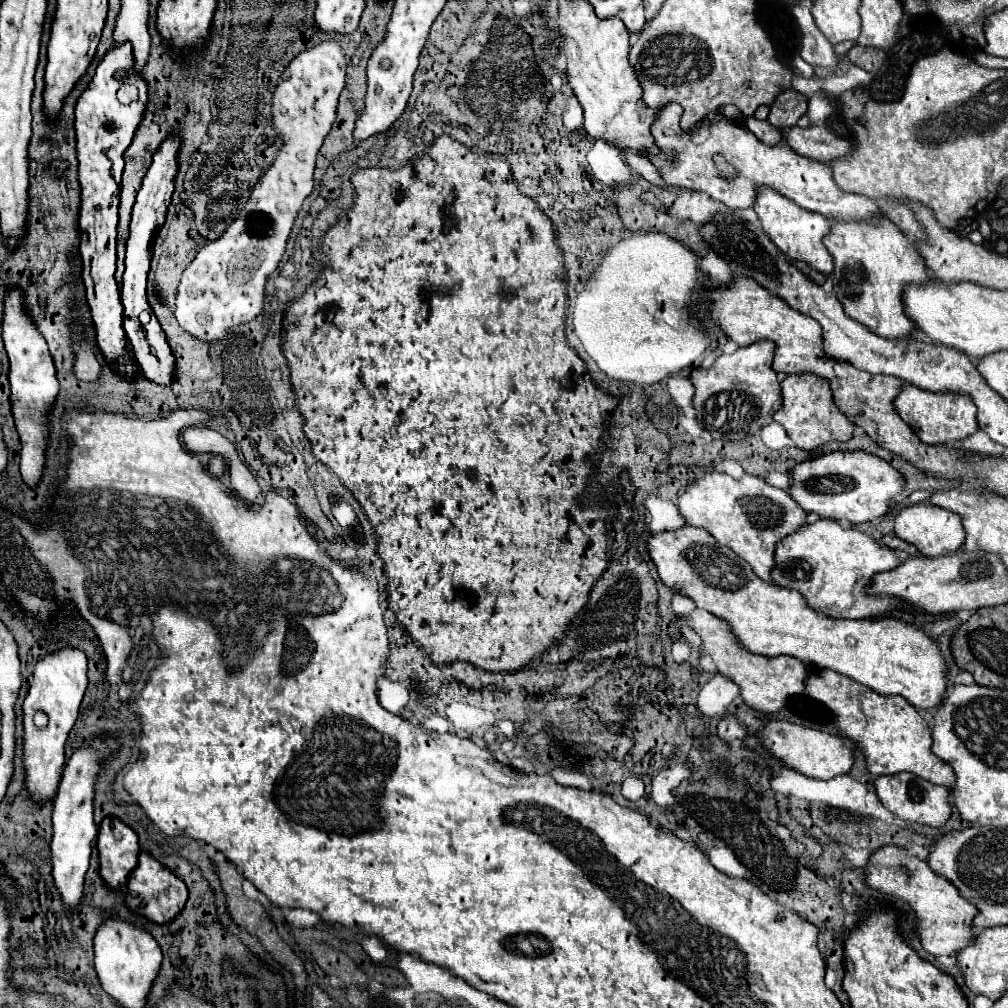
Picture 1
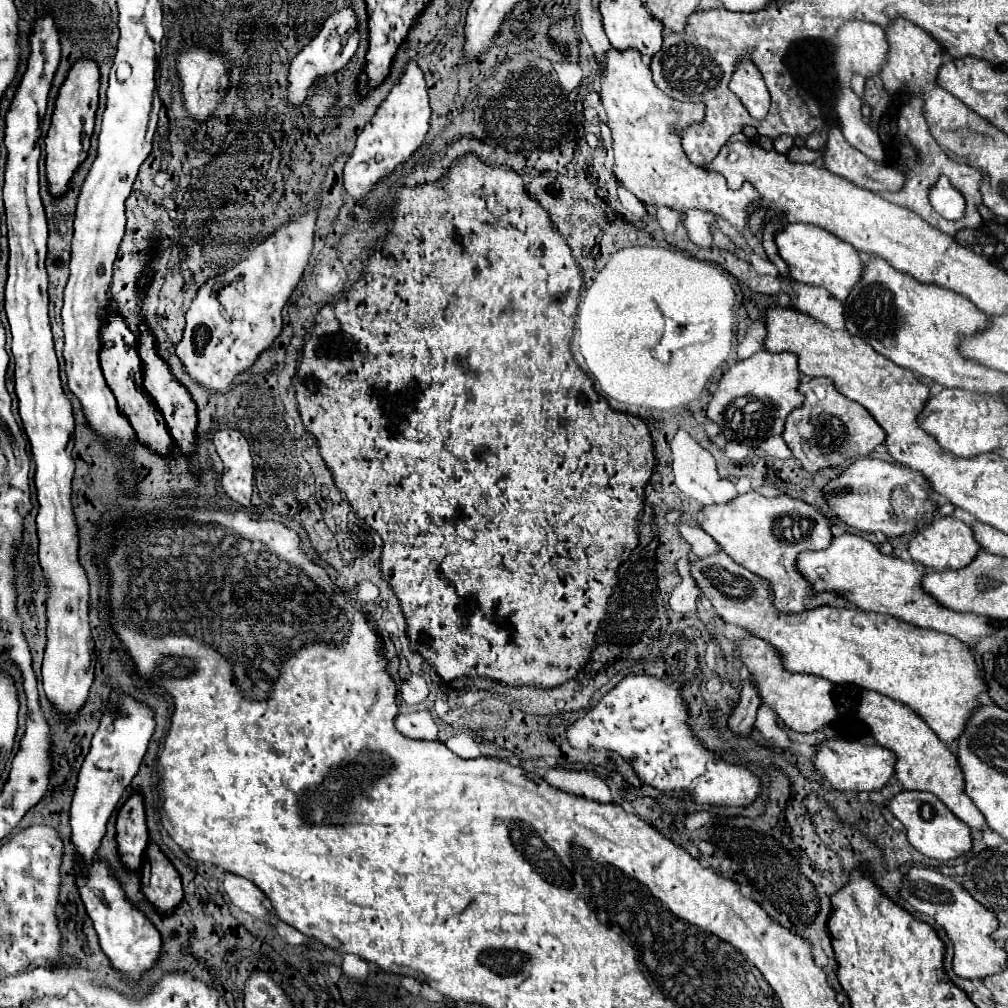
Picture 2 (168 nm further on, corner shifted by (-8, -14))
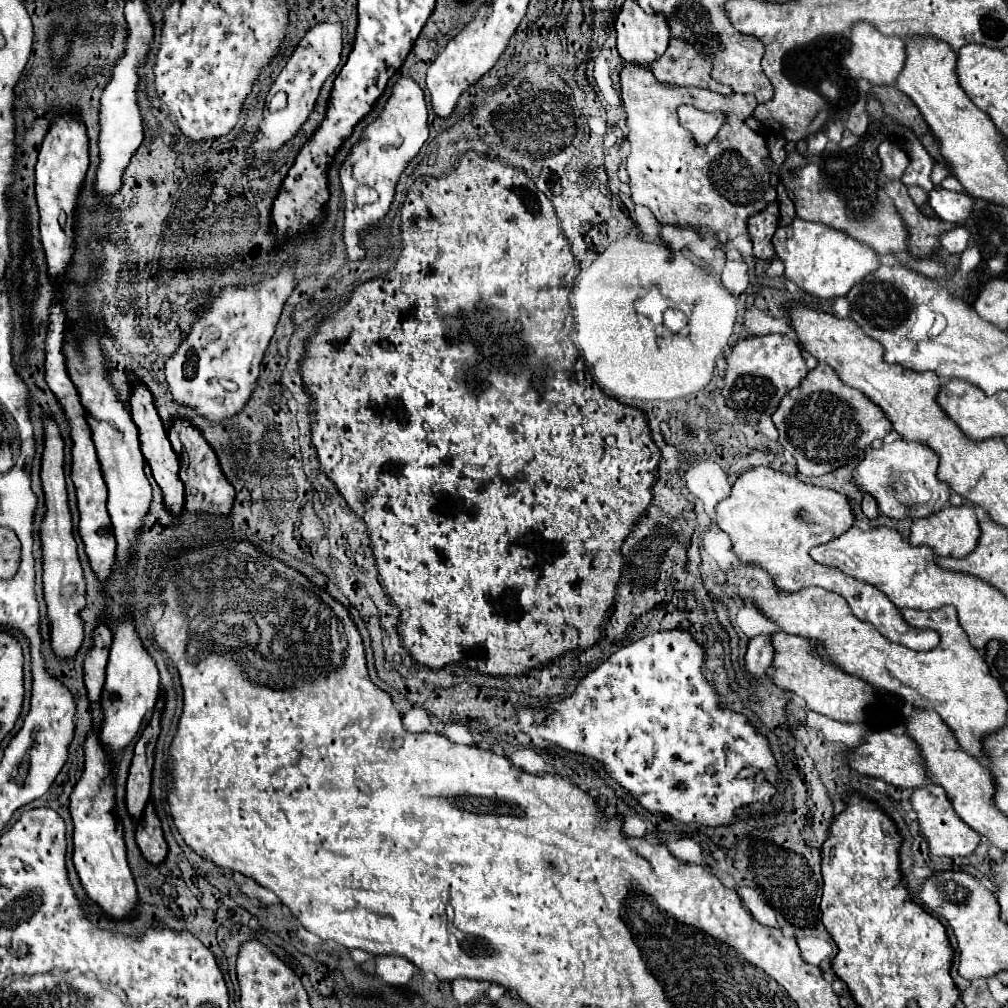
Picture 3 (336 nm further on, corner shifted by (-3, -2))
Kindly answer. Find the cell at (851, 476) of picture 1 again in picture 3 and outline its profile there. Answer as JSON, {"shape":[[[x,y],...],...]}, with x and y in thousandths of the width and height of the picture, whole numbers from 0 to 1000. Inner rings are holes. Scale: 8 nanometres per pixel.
{"shape":[[[888,438],[872,445],[864,445],[860,453],[848,465],[848,479],[854,487],[860,487],[870,495],[872,507],[886,515],[910,515],[920,513],[932,503],[936,505],[943,493],[939,479],[930,475],[930,449],[912,438]],[[932,497],[932,503],[928,499]]]}

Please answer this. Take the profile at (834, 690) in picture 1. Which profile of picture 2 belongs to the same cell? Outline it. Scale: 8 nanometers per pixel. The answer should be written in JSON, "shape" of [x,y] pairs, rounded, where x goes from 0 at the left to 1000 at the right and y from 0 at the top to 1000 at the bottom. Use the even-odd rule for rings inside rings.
{"shape":[[[855,686],[849,699],[849,711],[861,719],[871,739],[883,743],[889,749],[887,763],[897,783],[929,787],[937,795],[937,799],[944,807],[948,807],[960,820],[980,822],[980,818],[976,816],[976,809],[968,803],[968,799],[956,785],[956,771],[950,761],[948,749],[938,741],[938,737],[935,737],[929,731],[929,727],[907,705],[903,705],[899,699],[889,697],[873,688]]]}

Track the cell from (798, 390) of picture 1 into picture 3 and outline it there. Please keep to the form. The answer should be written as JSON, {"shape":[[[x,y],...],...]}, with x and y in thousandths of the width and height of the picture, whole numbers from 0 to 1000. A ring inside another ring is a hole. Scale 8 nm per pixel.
{"shape":[[[813,360],[797,380],[785,386],[767,410],[773,439],[791,455],[791,465],[801,473],[820,471],[840,459],[854,457],[868,436],[886,428],[884,418],[854,388],[840,384],[820,360]]]}

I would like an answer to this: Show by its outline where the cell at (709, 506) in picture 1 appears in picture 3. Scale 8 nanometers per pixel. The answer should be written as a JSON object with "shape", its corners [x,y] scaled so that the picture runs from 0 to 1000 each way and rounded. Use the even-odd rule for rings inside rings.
{"shape":[[[749,463],[731,473],[725,491],[709,503],[709,519],[727,537],[727,547],[737,559],[759,564],[775,586],[795,586],[799,582],[816,582],[834,590],[850,614],[862,616],[870,626],[902,644],[920,646],[930,642],[932,628],[924,624],[908,624],[898,618],[894,606],[884,594],[870,586],[868,580],[838,570],[832,564],[813,561],[803,553],[803,545],[836,531],[848,519],[844,497],[820,483],[799,481],[791,473],[767,467],[763,463]]]}

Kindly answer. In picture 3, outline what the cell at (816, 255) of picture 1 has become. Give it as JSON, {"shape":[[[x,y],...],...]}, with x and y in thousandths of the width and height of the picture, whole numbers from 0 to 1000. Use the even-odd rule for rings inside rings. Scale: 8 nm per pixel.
{"shape":[[[791,215],[779,229],[779,237],[767,239],[769,251],[779,263],[779,275],[811,297],[822,299],[828,295],[838,295],[848,281],[856,279],[858,273],[870,269],[874,263],[872,253],[862,243],[856,243],[822,223],[797,219]]]}

